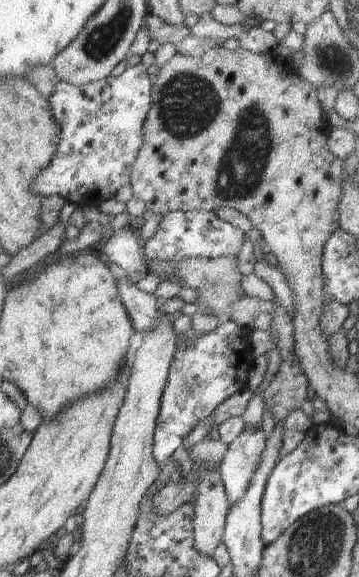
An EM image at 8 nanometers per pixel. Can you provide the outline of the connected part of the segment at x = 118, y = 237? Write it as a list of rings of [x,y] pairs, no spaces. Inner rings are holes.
[[[128,226],[114,232],[109,239],[96,245],[96,247],[105,261],[111,260],[115,262],[117,265],[121,266],[130,277],[138,278],[146,272],[146,269],[149,266],[148,261],[144,256],[144,248],[141,239],[135,237]]]

